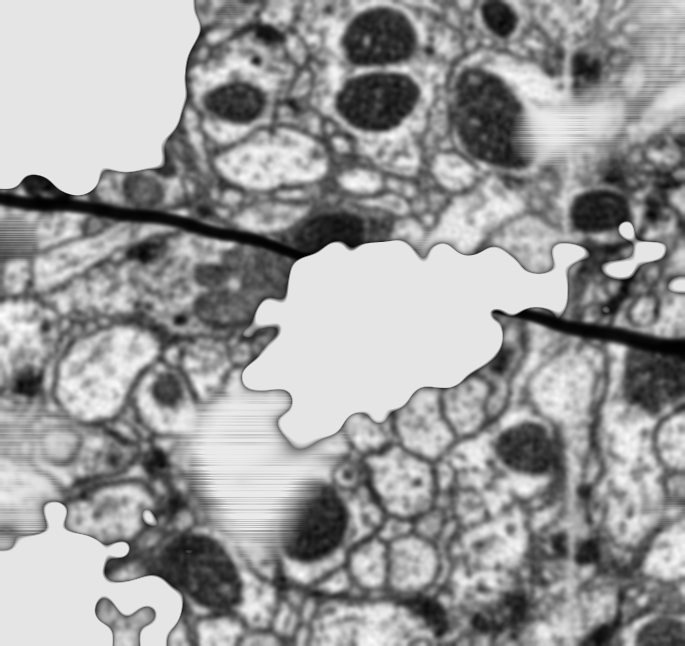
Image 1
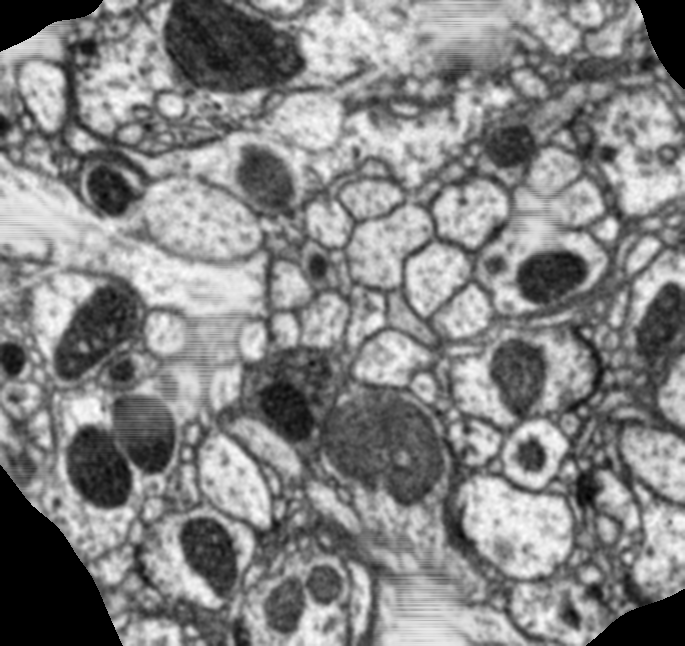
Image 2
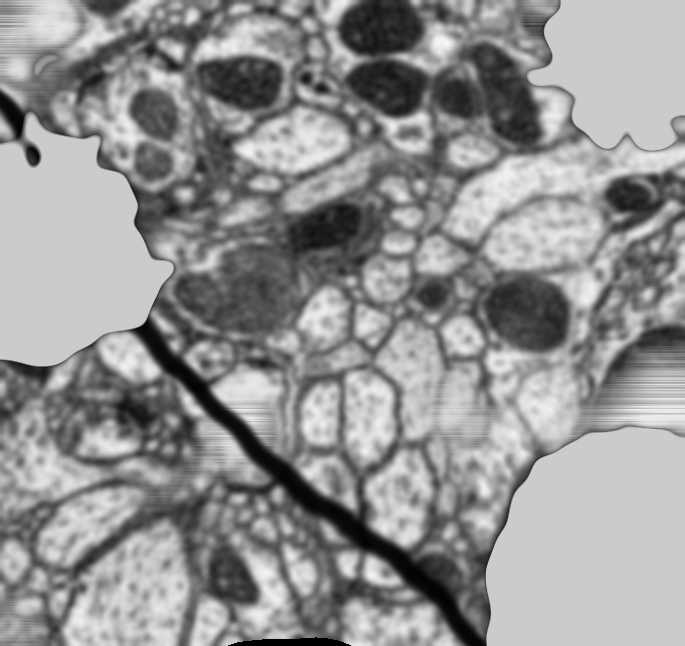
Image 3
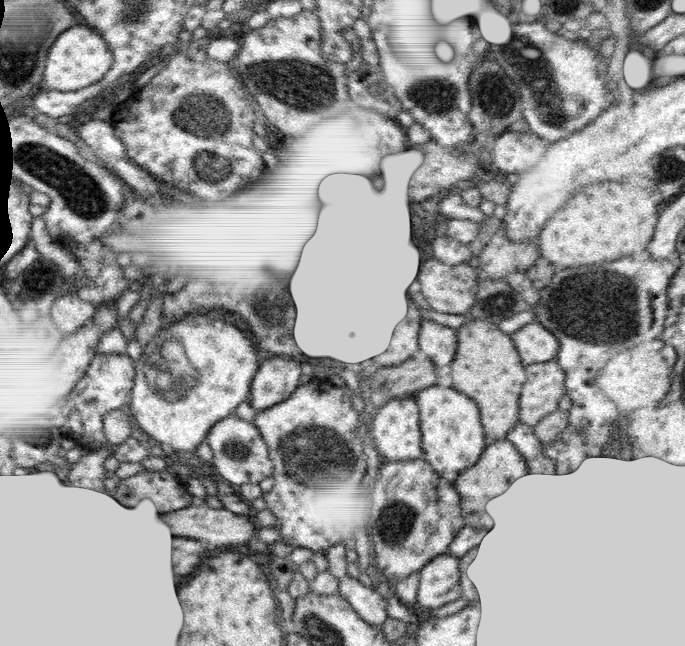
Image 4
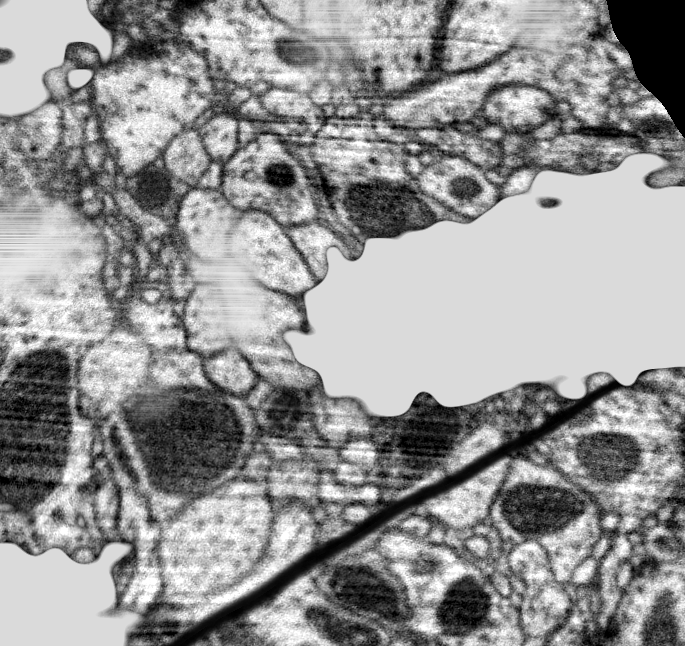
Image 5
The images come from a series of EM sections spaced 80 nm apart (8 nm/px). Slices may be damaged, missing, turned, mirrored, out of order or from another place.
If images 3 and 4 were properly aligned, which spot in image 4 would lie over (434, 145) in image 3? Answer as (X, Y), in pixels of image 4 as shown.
(481, 155)

